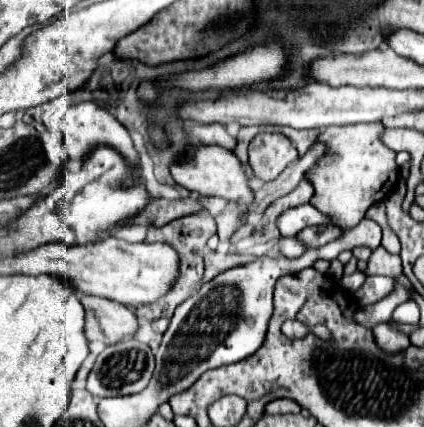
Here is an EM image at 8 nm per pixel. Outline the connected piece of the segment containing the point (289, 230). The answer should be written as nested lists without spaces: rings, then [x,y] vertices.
[[[311,204],[291,208],[289,212],[281,214],[277,222],[283,238],[293,238],[297,232],[301,232],[307,226],[329,226],[329,224],[333,224],[333,220],[329,220],[329,216],[315,210]]]

